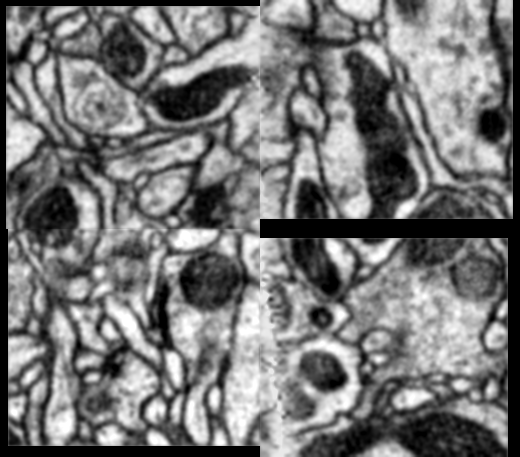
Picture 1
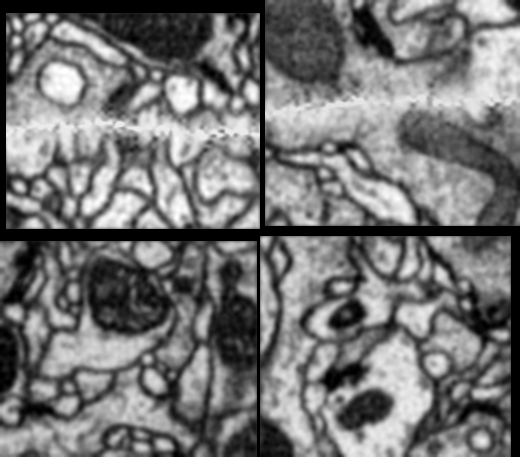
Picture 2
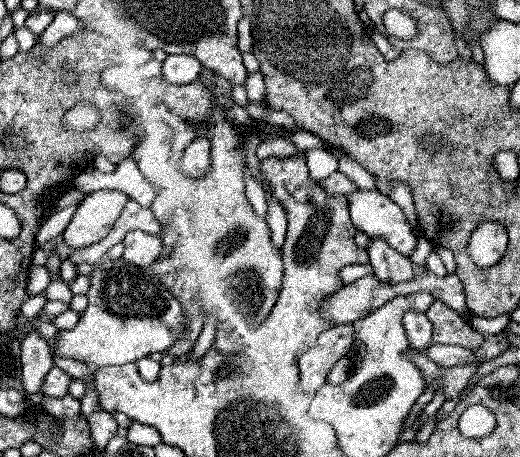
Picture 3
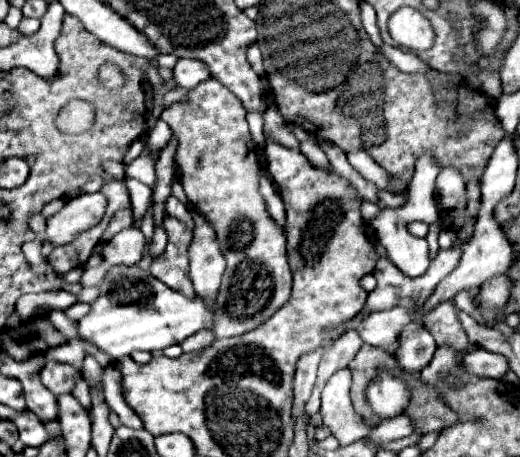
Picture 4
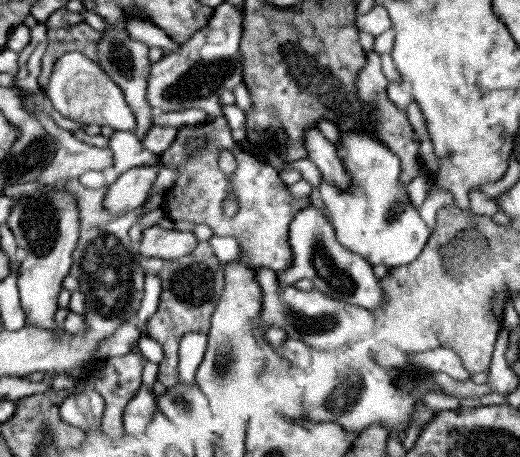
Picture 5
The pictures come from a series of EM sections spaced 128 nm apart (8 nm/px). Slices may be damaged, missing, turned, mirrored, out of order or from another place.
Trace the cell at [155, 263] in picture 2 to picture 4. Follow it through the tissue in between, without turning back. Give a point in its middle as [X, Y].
[127, 247]

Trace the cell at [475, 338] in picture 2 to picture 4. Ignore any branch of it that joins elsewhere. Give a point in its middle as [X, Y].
[444, 322]

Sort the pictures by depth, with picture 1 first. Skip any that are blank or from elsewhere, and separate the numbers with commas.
1, 5, 2, 3, 4

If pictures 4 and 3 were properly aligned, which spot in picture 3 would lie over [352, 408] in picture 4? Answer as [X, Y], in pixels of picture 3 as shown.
[348, 401]

